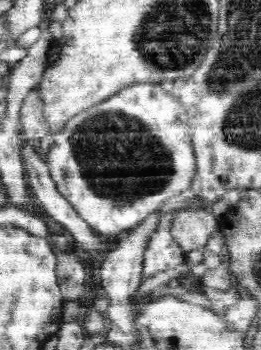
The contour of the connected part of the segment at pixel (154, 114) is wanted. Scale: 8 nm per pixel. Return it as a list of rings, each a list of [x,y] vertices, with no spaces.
[[[143,82],[131,84],[127,88],[119,89],[113,96],[109,96],[107,100],[103,100],[100,104],[95,104],[87,108],[85,111],[79,112],[73,118],[69,119],[57,132],[53,134],[52,147],[46,154],[46,165],[50,168],[51,178],[55,181],[58,191],[70,201],[75,212],[82,216],[82,219],[95,231],[105,236],[116,235],[123,230],[131,231],[137,224],[141,224],[151,212],[156,212],[165,204],[167,198],[179,196],[179,194],[189,194],[191,189],[191,178],[195,176],[195,153],[191,144],[192,130],[190,127],[190,120],[187,111],[180,104],[177,98],[173,97],[171,93],[167,94],[159,83]]]

